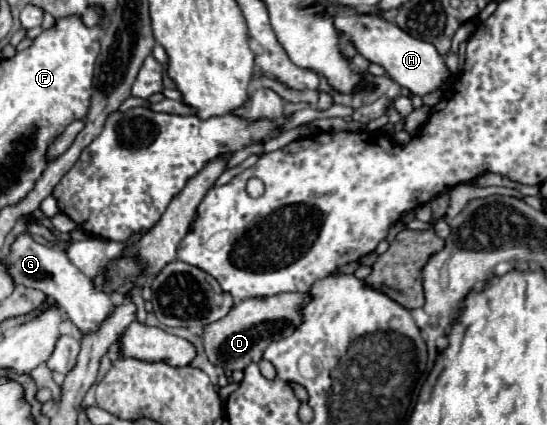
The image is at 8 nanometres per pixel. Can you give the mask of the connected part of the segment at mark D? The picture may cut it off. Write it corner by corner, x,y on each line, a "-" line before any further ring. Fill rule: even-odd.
285,292
285,294
247,298
247,300
235,302
235,306
229,310
227,316
223,316
213,324
203,326
201,340
209,362
229,372
243,370
253,360
259,362
263,350
273,340
289,336
295,330
295,324
299,324
299,308
305,302
307,302
307,294
299,294
299,292

